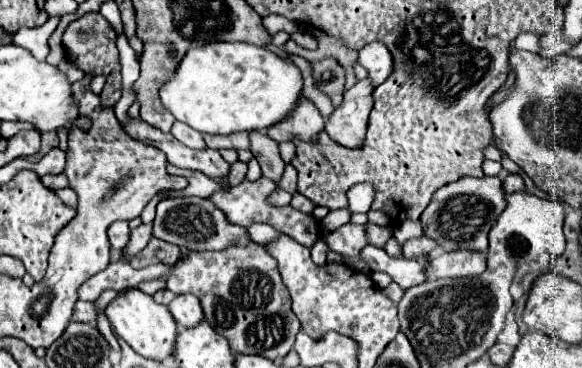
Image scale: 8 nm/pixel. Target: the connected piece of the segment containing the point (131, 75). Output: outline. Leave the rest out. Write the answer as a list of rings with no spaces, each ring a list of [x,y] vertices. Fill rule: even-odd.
[[[118,34],[116,36],[116,46],[120,50],[120,62],[122,62],[122,84],[124,88],[132,88],[128,84],[134,84],[134,80],[138,78],[140,74],[140,68],[138,68],[138,56],[136,52],[130,48],[128,40],[124,34]]]

